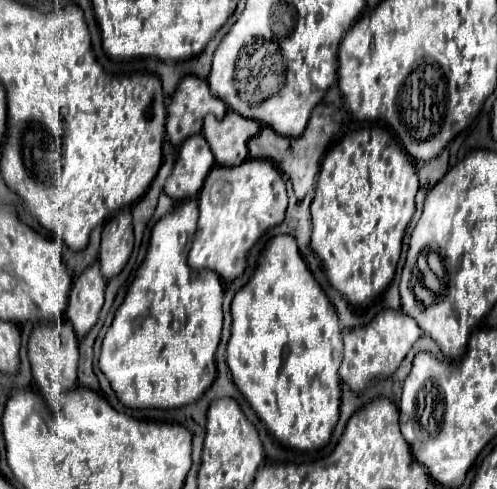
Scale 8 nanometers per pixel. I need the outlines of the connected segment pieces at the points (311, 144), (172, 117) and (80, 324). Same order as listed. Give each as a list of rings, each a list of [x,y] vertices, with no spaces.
[[[318,104],[314,108],[312,116],[310,116],[310,122],[306,126],[304,134],[298,136],[298,138],[278,136],[272,128],[264,126],[258,132],[258,136],[248,140],[250,158],[268,158],[268,160],[272,160],[282,172],[286,172],[292,178],[296,198],[302,200],[314,188],[314,184],[316,184],[316,176],[318,176],[318,170],[320,170],[320,160],[322,160],[324,152],[330,148],[330,144],[336,140],[340,122],[342,122],[342,114],[336,110],[336,106]]]
[[[184,76],[168,106],[166,134],[170,142],[180,146],[186,138],[198,134],[202,130],[204,116],[210,112],[220,120],[226,114],[226,104],[218,100],[218,96],[212,96],[206,80]]]
[[[92,262],[74,280],[66,316],[72,322],[78,338],[84,338],[86,332],[96,324],[104,304],[104,290],[106,290],[106,280],[98,268],[98,262]]]

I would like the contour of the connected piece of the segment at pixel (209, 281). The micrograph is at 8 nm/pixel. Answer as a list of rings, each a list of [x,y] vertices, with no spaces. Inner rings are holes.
[[[196,200],[178,202],[152,228],[150,246],[142,266],[138,268],[124,302],[104,336],[98,366],[110,380],[118,400],[130,408],[178,408],[196,402],[216,378],[214,354],[222,334],[222,280],[214,272],[192,272],[186,264],[186,252],[196,232],[198,204]]]

